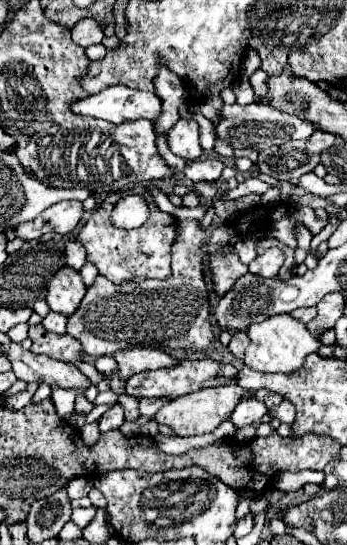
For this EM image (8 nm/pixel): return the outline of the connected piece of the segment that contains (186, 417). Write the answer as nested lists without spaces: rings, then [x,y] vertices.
[[[233,385],[233,387],[207,387],[207,389],[199,389],[193,391],[189,395],[177,397],[173,401],[169,401],[165,407],[161,407],[161,411],[157,411],[155,419],[163,425],[173,427],[173,431],[179,437],[191,437],[191,435],[201,435],[201,433],[211,433],[215,427],[219,427],[219,423],[223,423],[225,419],[231,417],[235,405],[239,403],[241,395],[245,393],[243,387]]]

